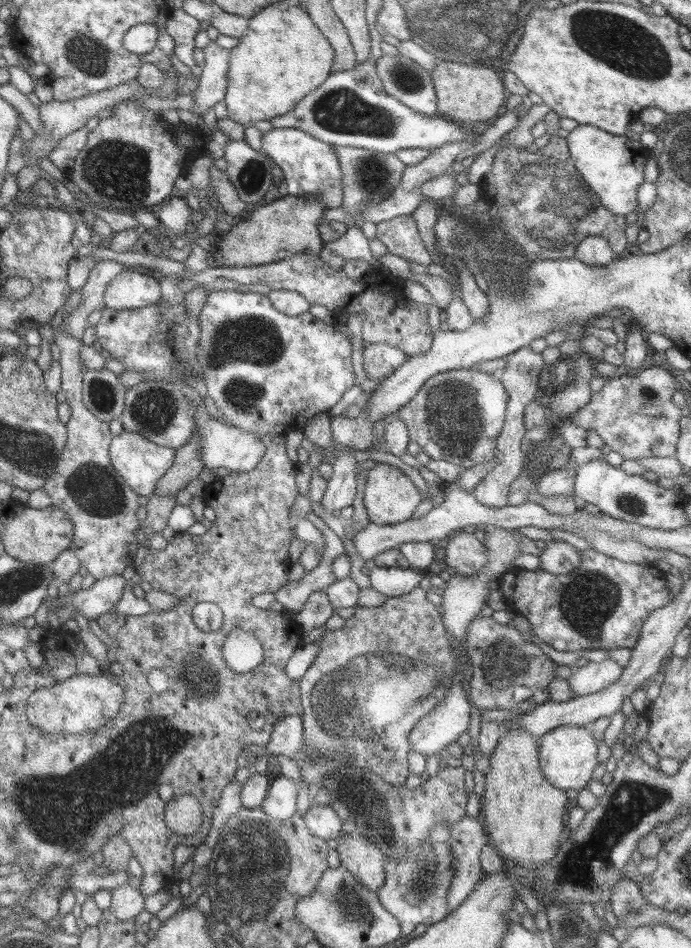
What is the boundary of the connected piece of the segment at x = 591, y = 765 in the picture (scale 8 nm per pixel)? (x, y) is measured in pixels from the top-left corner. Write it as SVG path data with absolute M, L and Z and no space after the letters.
M560 726L539 737L537 740L537 759L543 776L553 785L565 792L586 787L591 774L598 764L596 760L596 741L587 727Z

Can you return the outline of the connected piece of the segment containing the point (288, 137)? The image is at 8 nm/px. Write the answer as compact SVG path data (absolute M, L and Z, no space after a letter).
M296 128L269 129L261 136L259 151L279 166L287 186L287 195L295 198L315 196L325 208L333 208L341 202L341 173L335 150L331 145L316 140Z

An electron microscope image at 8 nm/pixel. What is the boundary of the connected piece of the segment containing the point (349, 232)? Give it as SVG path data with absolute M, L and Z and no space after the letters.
M347 226L341 237L323 242L323 246L326 246L331 252L335 252L337 256L341 256L344 261L363 260L371 265L373 270L379 270L380 264L371 256L367 242L369 239L361 233L360 227Z

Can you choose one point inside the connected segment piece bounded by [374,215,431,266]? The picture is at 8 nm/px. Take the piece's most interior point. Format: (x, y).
(400, 236)

